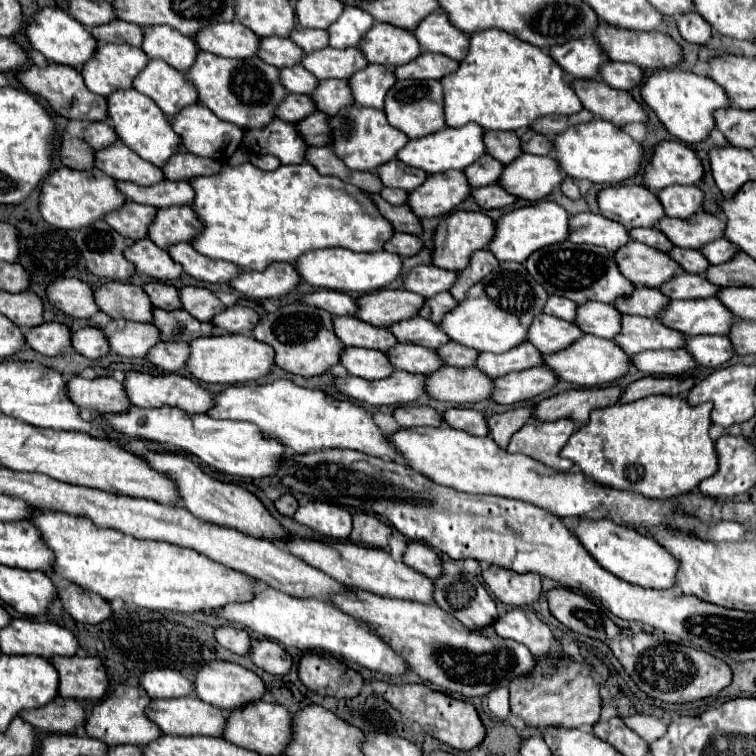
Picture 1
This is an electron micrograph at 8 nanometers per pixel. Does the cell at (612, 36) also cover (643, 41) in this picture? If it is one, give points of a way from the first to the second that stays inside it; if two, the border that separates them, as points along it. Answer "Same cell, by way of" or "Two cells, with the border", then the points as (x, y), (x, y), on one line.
Same cell, by way of (623, 48)

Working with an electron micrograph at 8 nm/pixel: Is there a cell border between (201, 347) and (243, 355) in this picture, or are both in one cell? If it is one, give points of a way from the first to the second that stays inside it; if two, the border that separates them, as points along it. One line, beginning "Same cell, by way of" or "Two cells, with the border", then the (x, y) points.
Same cell, by way of (222, 345)

